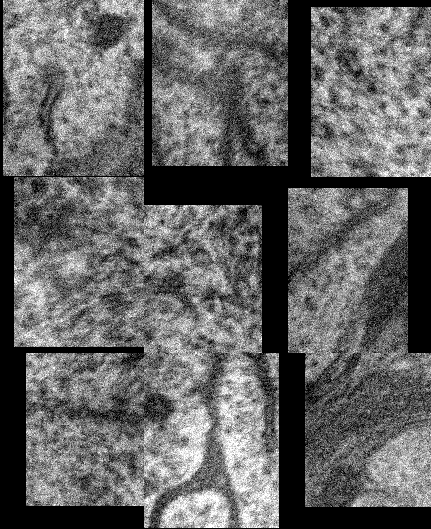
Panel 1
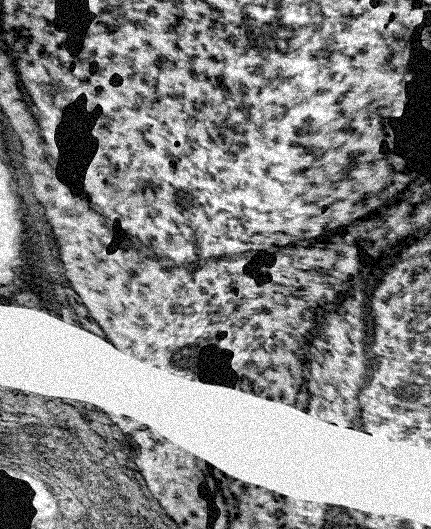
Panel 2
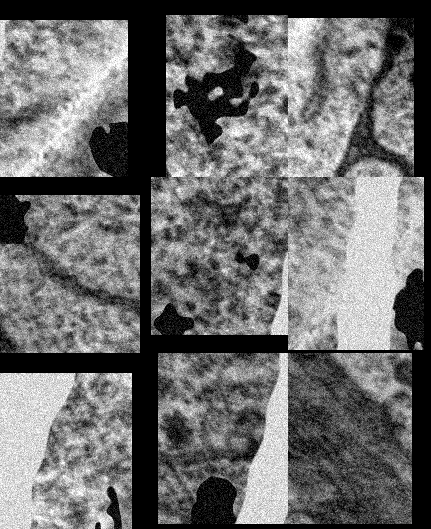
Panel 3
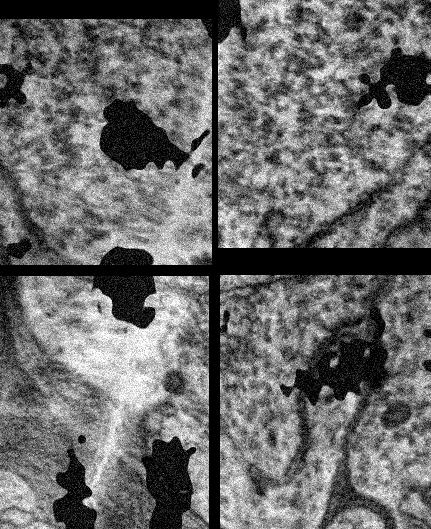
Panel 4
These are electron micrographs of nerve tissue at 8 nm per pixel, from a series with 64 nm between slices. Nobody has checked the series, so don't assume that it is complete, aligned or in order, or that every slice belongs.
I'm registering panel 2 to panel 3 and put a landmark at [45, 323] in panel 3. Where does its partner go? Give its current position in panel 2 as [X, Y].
[113, 289]

